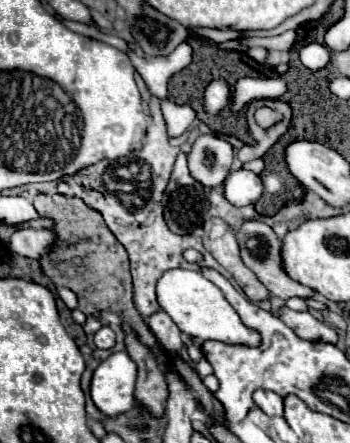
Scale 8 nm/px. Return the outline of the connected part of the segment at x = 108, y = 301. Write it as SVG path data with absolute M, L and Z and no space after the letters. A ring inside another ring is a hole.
M60 192L38 194L34 198L34 208L38 210L40 216L52 218L56 222L56 230L58 230L58 246L50 254L40 258L40 264L42 264L42 270L46 272L46 276L56 286L66 286L72 292L76 292L78 304L80 304L78 308L86 316L94 316L104 310L116 312L122 318L122 322L126 322L134 330L134 334L146 348L150 348L150 350L160 348L158 338L148 328L148 324L138 314L138 310L134 308L132 274L130 274L128 254L126 254L124 246L108 230L102 214L98 210L90 208L82 198L76 198L76 196L68 198ZM72 258L80 258L82 264L76 268L68 266L68 262Z

